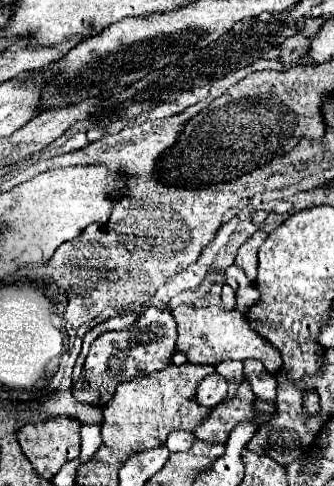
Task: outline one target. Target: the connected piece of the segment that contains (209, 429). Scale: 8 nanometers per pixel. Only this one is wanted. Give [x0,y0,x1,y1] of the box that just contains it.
[193,381,255,443]

